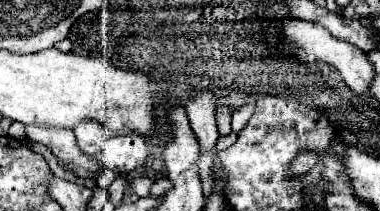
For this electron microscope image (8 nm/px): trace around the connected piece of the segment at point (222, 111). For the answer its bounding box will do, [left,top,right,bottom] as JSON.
[216,106,232,136]

